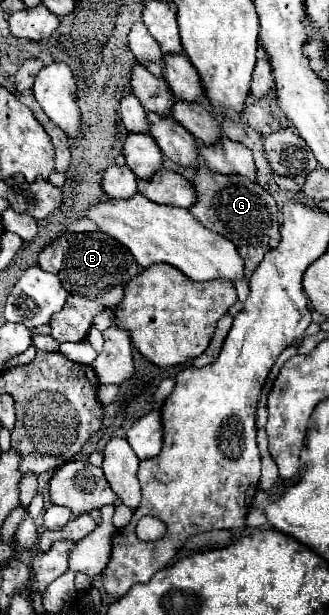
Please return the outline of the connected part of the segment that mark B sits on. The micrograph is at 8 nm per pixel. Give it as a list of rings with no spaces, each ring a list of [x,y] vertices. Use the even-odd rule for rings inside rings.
[[[102,232],[64,234],[56,238],[40,252],[38,266],[46,272],[56,274],[64,290],[68,292],[66,306],[62,306],[62,310],[56,312],[50,320],[52,336],[58,342],[84,340],[94,316],[106,308],[114,308],[124,296],[126,283],[138,274],[138,264],[134,262],[134,256],[120,242]]]

